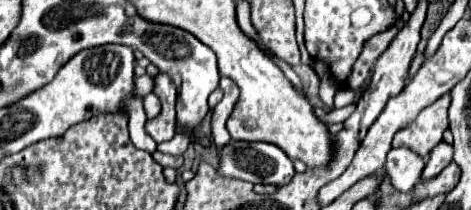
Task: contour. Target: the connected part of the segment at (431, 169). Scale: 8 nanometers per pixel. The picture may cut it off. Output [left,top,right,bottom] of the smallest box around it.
[422,141,454,179]

